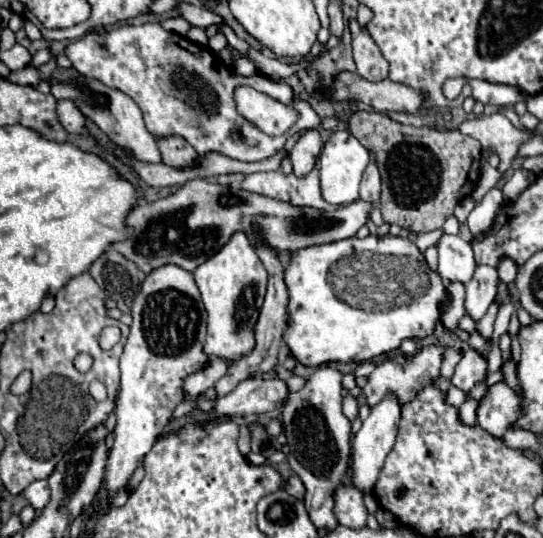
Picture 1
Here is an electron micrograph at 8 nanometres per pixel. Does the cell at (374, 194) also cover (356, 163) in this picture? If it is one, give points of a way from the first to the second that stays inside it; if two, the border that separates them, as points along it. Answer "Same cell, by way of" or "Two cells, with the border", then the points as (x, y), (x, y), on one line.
Two cells, with the border (360, 198), (359, 190), (361, 187), (361, 180), (364, 171), (366, 170), (366, 167), (369, 163), (368, 150)

